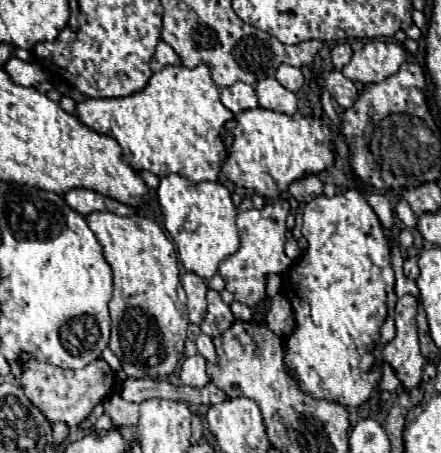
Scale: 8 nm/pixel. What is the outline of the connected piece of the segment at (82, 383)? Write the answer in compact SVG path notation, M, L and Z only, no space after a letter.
M30 359L24 363L20 377L20 385L32 405L36 405L50 423L66 423L70 429L76 429L78 423L84 421L90 411L112 393L114 383L116 375L104 359L96 359L84 369L62 369Z

